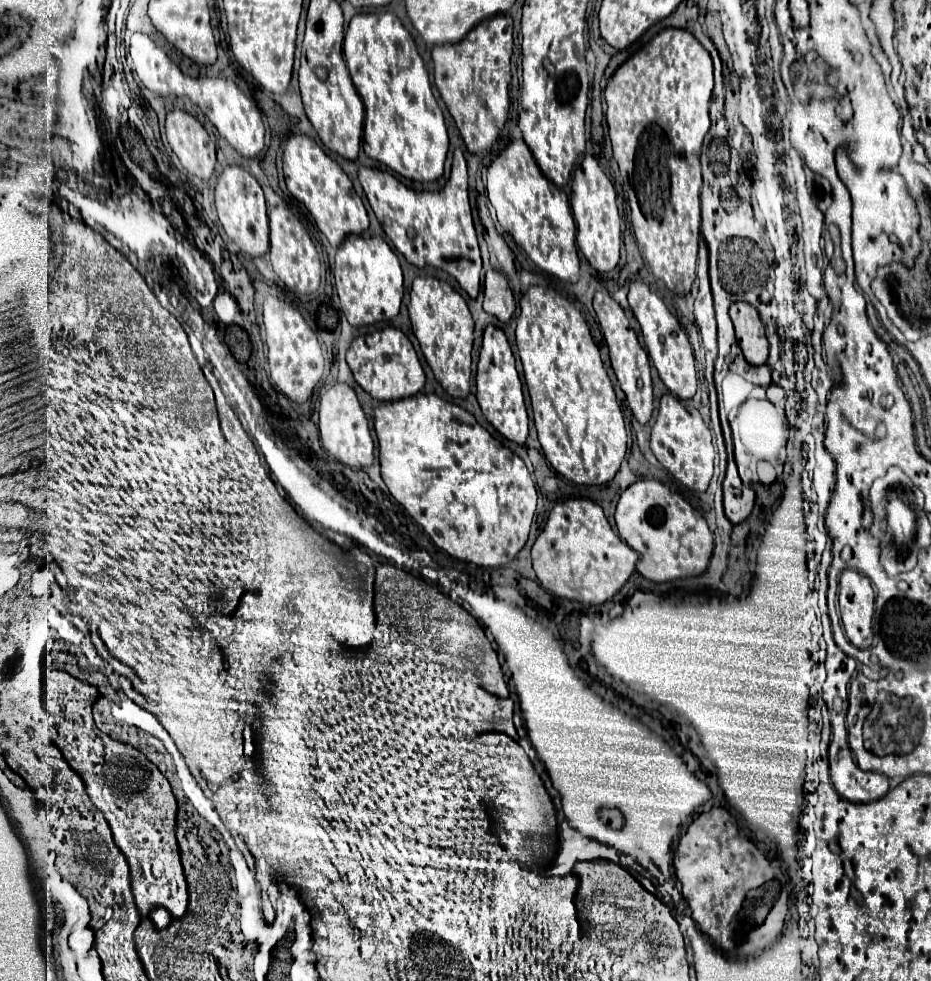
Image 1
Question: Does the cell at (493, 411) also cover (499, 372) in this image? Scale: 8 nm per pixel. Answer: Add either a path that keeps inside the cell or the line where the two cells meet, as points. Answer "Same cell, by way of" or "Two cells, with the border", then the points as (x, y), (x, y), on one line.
Same cell, by way of (493, 406)

